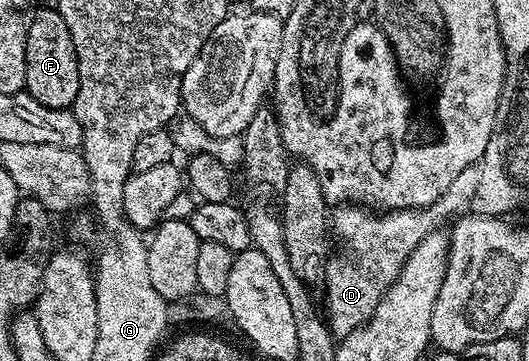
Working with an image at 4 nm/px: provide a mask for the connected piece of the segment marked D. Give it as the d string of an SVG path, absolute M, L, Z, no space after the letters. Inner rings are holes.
M481 162L469 165L455 176L451 187L447 188L435 204L423 209L401 209L380 213L381 216L371 216L372 213L360 205L343 204L336 209L336 213L332 213L331 224L334 233L336 230L351 248L345 256L337 259L334 257L328 261L323 285L324 291L327 290L327 322L334 337L345 337L369 321L382 296L397 281L406 260L421 240L436 231L441 222L459 210L466 211L465 208L472 205L482 176Z

